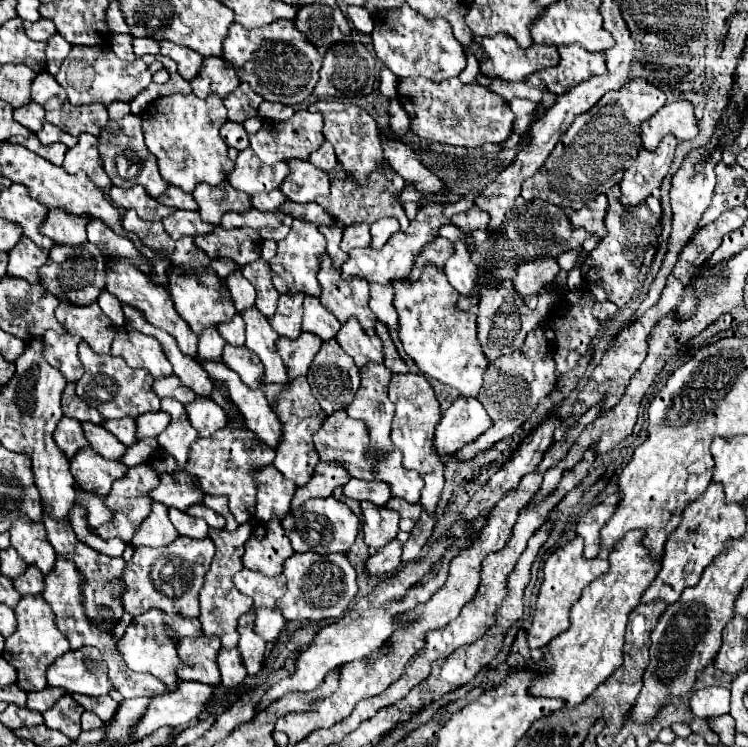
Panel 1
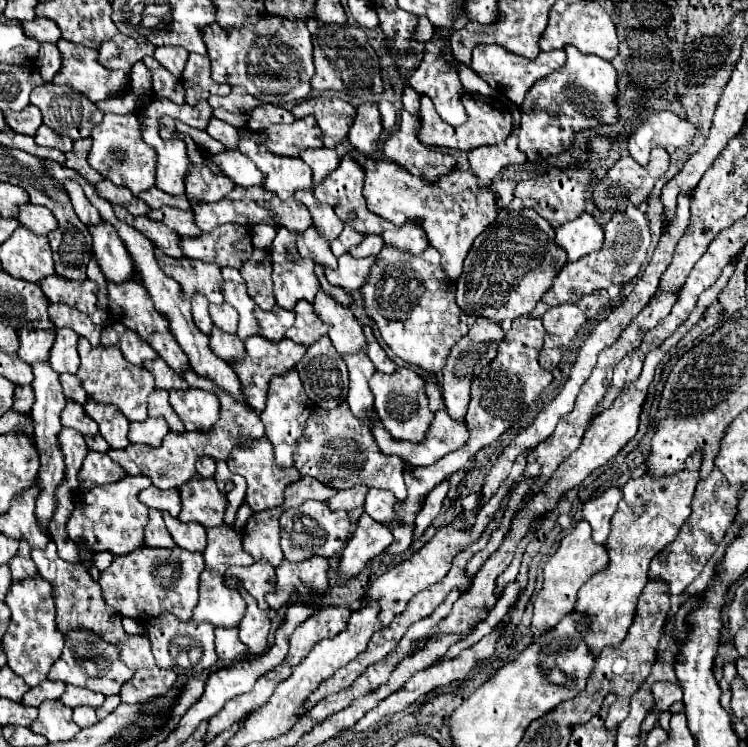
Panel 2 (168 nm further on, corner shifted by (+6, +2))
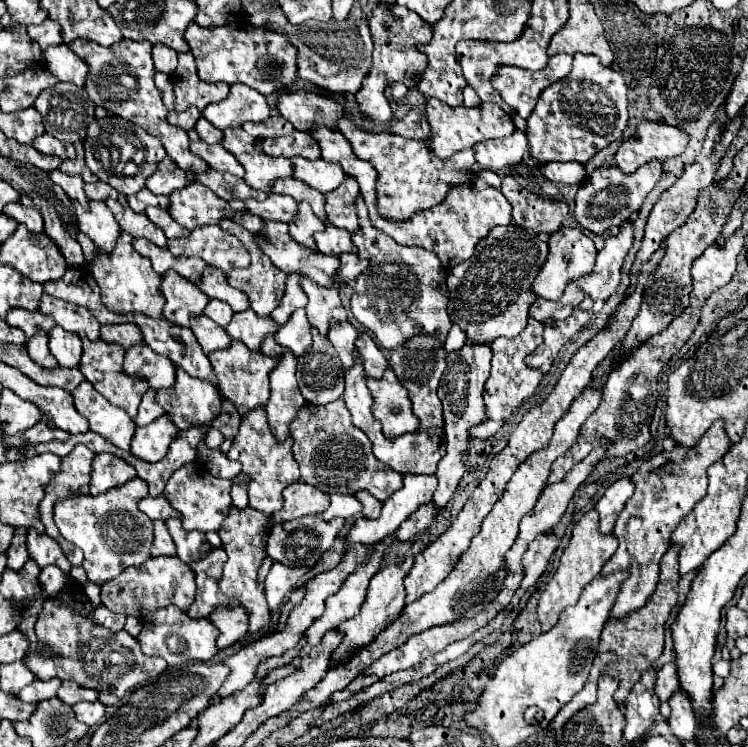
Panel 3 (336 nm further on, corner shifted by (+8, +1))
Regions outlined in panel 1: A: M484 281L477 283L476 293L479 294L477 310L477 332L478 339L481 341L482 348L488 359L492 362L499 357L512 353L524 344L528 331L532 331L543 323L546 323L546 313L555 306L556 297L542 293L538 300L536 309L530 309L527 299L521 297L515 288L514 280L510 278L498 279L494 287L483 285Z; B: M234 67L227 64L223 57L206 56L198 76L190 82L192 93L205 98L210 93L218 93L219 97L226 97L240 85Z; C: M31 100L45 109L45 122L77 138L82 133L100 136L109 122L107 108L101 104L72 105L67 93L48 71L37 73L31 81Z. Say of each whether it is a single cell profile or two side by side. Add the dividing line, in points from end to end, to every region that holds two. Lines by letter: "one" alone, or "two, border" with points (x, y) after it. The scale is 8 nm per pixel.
A: one
B: one
C: one

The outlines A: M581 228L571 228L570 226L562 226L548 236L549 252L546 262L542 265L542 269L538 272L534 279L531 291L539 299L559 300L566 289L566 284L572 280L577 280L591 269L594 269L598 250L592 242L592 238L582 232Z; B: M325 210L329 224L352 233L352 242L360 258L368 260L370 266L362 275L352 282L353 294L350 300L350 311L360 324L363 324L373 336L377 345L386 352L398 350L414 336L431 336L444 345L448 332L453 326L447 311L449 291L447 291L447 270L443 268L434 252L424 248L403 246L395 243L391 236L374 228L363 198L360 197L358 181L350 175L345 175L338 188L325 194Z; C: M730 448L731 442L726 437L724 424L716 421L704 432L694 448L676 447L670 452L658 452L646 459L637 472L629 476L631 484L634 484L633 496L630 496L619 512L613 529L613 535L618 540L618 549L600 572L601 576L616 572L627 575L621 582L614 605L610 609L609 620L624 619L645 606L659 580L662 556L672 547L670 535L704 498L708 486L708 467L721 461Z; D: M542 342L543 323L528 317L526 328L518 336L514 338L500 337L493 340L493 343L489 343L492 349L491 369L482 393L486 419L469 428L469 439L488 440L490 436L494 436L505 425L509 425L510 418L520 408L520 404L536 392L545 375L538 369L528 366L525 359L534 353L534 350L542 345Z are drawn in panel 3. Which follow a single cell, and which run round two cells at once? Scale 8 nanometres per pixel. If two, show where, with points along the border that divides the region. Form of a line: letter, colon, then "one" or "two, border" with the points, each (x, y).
A: one
B: two, border (359, 197), (354, 201), (359, 229), (352, 235)
C: one
D: one

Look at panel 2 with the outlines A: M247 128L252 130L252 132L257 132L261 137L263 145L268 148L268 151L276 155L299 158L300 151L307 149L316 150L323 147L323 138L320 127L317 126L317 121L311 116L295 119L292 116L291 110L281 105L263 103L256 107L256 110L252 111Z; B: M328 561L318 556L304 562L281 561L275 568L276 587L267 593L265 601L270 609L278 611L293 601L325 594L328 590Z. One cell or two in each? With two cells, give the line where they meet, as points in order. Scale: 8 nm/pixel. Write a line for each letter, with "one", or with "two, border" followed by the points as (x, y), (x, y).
A: two, border (295, 119), (288, 123), (275, 123), (258, 133)
B: one

